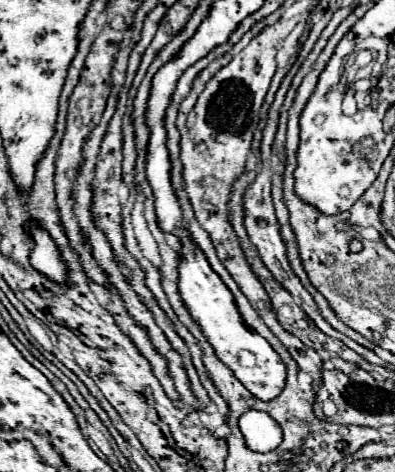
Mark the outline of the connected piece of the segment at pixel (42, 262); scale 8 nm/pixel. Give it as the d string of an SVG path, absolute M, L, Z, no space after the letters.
M34 228L34 242L36 242L36 246L30 254L30 264L38 272L50 276L50 280L62 282L66 278L66 266L62 264L62 258L58 256L56 244L40 228Z

